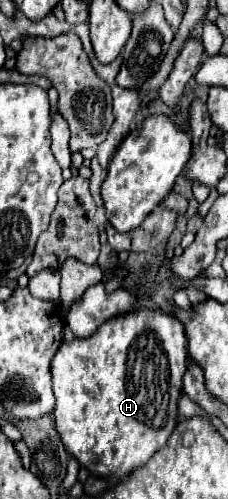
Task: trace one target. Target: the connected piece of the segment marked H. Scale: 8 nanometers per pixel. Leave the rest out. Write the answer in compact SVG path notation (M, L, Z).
M140 309L104 321L96 333L84 339L62 343L52 359L52 389L56 397L54 419L60 441L82 467L90 473L126 477L166 445L178 421L178 399L182 375L186 371L186 333L184 325L160 309Z

